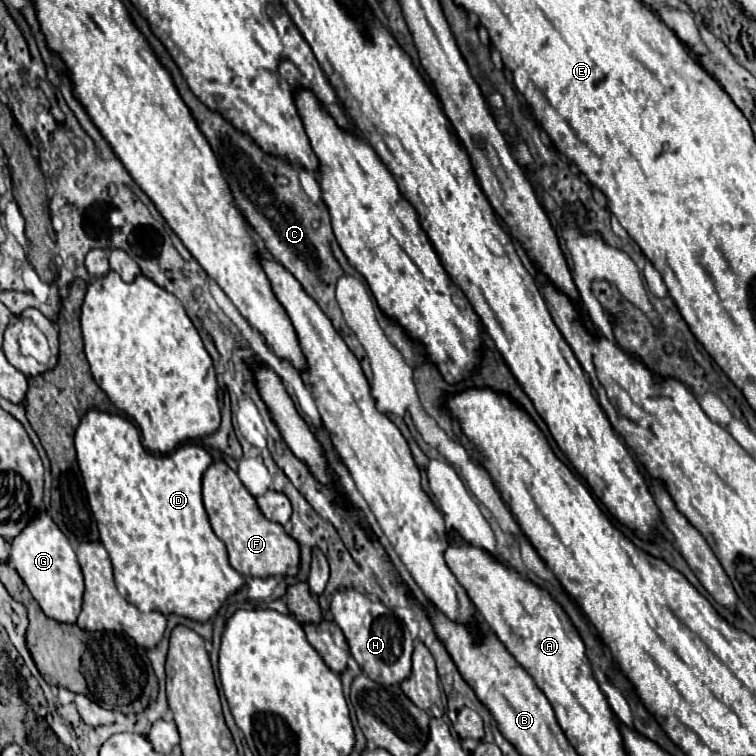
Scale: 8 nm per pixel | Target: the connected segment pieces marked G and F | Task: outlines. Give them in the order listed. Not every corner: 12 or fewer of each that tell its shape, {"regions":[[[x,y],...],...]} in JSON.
{"regions":[[[40,512],[10,562],[48,618],[76,622],[82,570]],[[226,462],[202,496],[230,566],[246,578],[296,576],[300,550],[264,518]]]}

